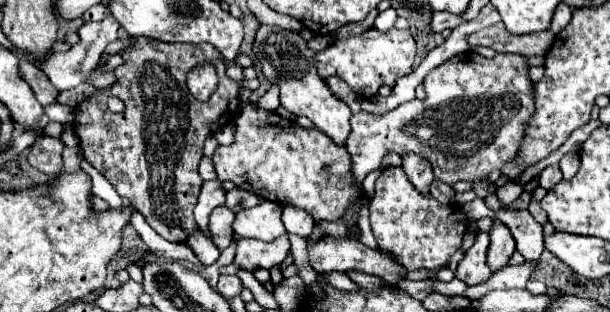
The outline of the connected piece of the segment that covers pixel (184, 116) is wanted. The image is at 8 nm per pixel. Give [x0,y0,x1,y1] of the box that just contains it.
[74,37,240,239]

